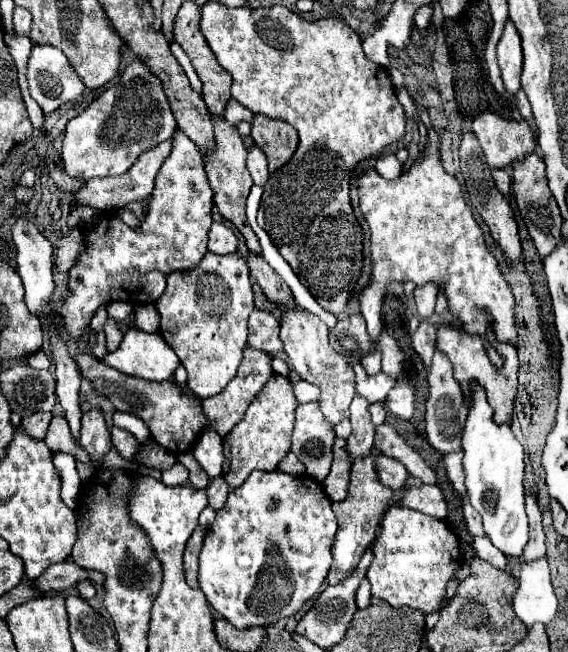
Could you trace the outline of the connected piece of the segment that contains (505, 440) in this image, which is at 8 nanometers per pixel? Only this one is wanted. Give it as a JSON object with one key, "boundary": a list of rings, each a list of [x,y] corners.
{"boundary":[[[476,381],[468,385],[468,417],[462,431],[462,467],[472,507],[482,515],[484,531],[504,555],[520,557],[528,541],[528,517],[524,509],[524,449],[510,425],[498,425],[486,401],[486,391]]]}

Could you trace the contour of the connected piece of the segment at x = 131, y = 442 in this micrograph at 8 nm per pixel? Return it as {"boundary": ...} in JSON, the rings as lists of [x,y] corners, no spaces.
{"boundary":[[[112,427],[110,435],[112,435],[112,445],[120,453],[120,457],[134,463],[134,453],[138,453],[136,437],[124,429],[118,429],[118,427]]]}

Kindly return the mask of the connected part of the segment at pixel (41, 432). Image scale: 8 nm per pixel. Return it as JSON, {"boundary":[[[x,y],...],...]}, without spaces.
{"boundary":[[[34,413],[30,417],[20,419],[18,425],[22,425],[26,429],[26,433],[32,435],[34,439],[44,439],[46,437],[46,429],[50,425],[50,419],[52,419],[52,413]]]}

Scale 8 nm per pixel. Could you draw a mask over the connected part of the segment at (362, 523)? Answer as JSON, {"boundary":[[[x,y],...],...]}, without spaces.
{"boundary":[[[372,449],[370,457],[362,457],[362,461],[354,461],[352,463],[352,479],[350,479],[350,489],[348,489],[348,497],[340,503],[332,503],[334,515],[338,519],[338,533],[332,545],[332,555],[334,555],[334,563],[328,571],[328,583],[336,585],[338,581],[346,579],[358,565],[362,553],[366,547],[370,547],[370,543],[376,537],[380,519],[384,517],[384,513],[388,511],[388,507],[392,505],[394,499],[394,491],[386,489],[386,485],[382,485],[378,481],[378,473],[374,473],[374,459],[378,459],[382,453],[378,453],[378,449]]]}

